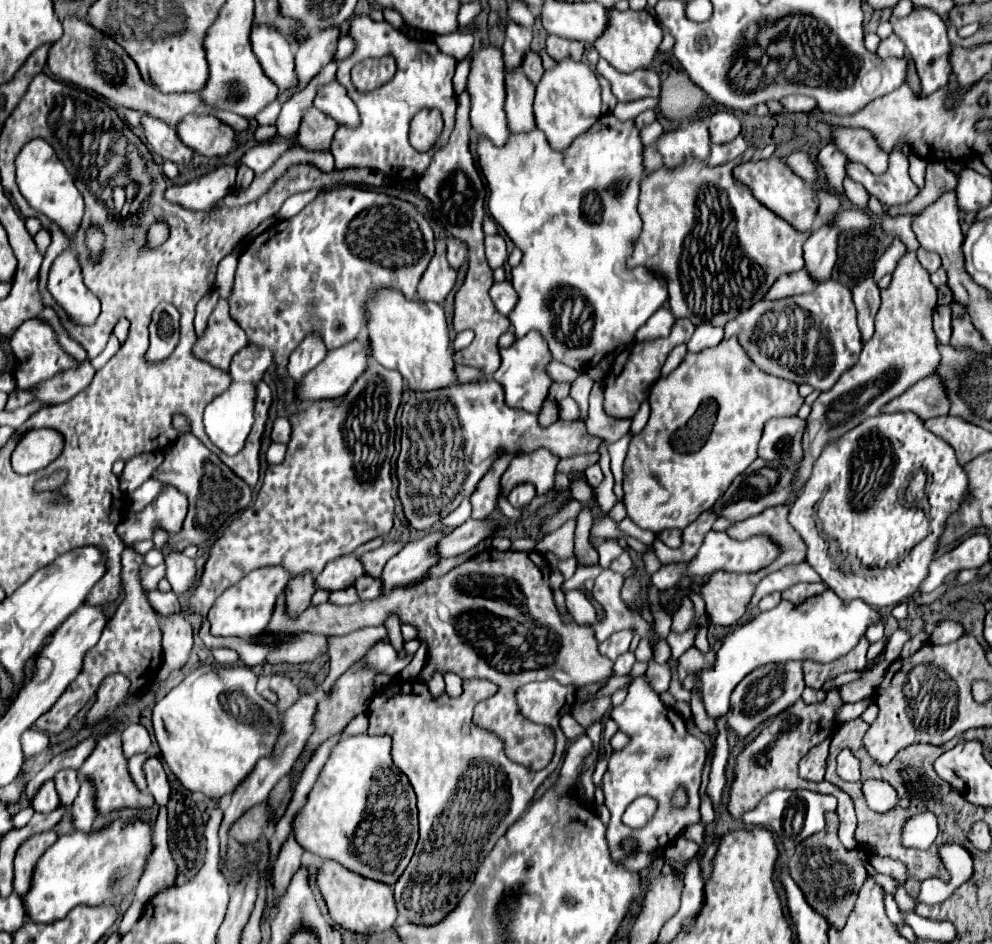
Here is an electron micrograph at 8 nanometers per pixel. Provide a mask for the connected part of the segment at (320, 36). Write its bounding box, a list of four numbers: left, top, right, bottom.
[292,28,338,94]

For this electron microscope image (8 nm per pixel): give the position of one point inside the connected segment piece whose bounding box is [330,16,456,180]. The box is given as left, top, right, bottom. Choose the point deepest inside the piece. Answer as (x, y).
(424, 79)

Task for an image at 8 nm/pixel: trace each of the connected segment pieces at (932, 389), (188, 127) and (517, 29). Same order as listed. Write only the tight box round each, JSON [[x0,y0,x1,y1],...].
[[882,378,950,420],[174,114,238,158],[502,22,532,68]]

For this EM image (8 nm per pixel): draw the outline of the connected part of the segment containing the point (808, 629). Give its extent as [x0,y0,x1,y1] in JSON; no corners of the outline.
[700,590,880,720]

